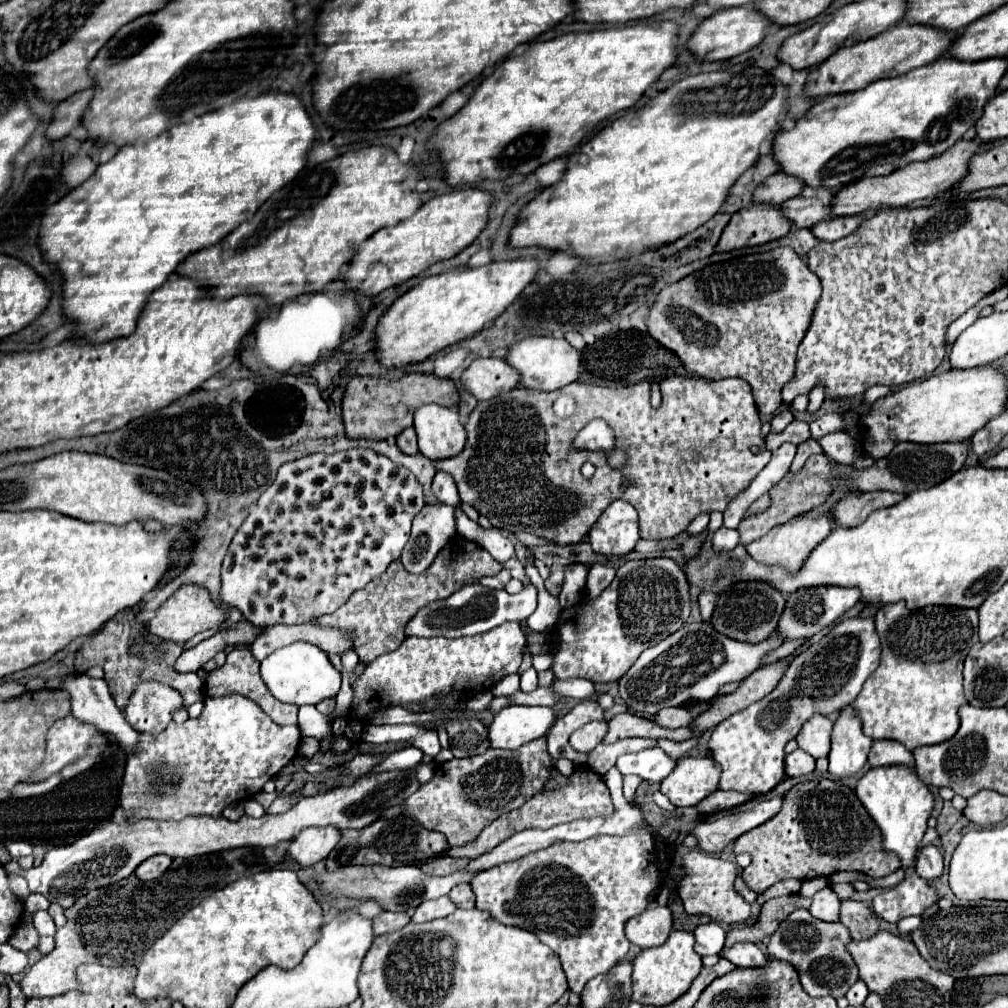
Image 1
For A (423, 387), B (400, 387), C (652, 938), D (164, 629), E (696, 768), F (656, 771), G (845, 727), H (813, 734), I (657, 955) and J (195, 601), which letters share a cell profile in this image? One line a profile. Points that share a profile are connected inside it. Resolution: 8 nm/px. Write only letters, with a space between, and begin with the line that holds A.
A B
C
D J
E
F
G
H
I

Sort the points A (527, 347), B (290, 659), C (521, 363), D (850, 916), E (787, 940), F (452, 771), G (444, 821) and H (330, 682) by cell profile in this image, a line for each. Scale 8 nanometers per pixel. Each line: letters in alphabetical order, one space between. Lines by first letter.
A C
B H
D
E
F G

